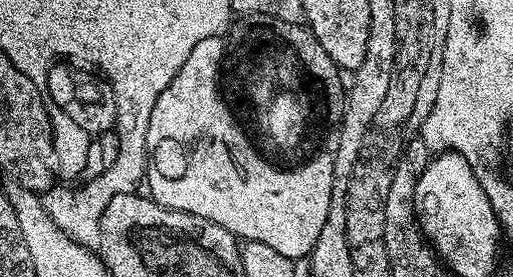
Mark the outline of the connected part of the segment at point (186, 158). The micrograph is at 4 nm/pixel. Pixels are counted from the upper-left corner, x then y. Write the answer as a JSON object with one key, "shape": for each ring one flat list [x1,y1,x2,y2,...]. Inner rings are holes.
{"shape":[[221,35,208,37,199,43,195,43,195,51,191,51,191,55,187,55,187,63,183,63,183,67,179,67,179,75,175,75,175,79,171,79,171,83,167,83,167,91,163,91,163,95,159,95,159,99,155,103,155,111,151,111,151,123,147,123,147,159,143,170,145,181,149,184,148,196,168,209,199,215,211,223,219,223,219,227,227,227,227,231,231,231,238,239,267,243,267,247,279,251,279,255,287,255,294,259,308,258,323,231,323,223,327,223,327,211,331,207,333,163,318,163,316,167,305,169,305,173,273,173,273,169,265,169,265,165,261,165,261,161,257,161,257,154,231,155,231,151,229,151,233,147,231,145,231,125,227,129,227,123,225,123,225,121,230,121,231,114,224,106,218,92,215,91,215,79,219,71,218,53,221,53]]}

